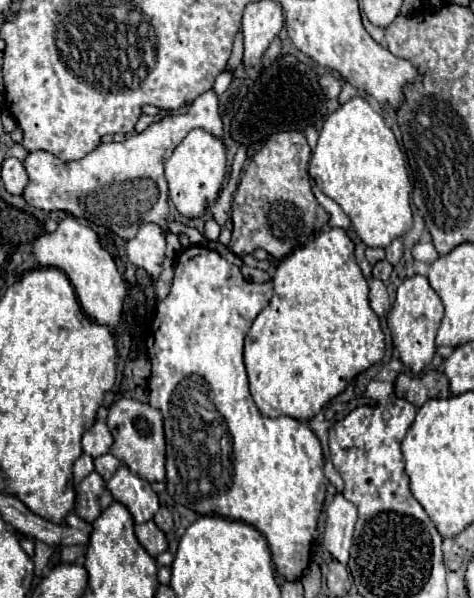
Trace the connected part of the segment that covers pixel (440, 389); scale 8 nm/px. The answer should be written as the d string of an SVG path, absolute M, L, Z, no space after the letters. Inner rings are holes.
M429 370L421 376L399 374L395 380L395 394L399 398L409 400L415 408L419 408L429 398L447 398L449 396L449 380L439 370Z

